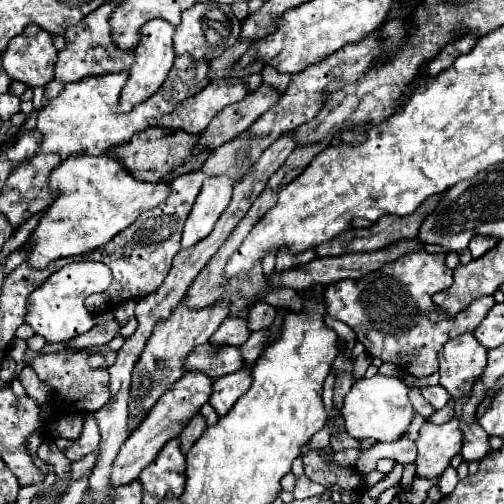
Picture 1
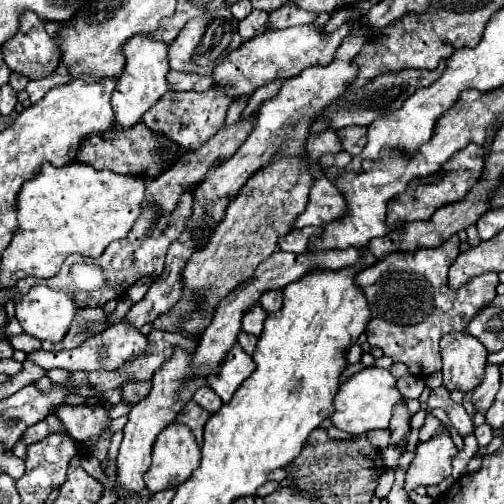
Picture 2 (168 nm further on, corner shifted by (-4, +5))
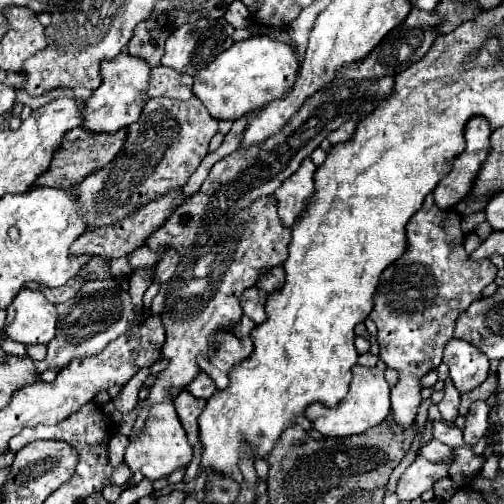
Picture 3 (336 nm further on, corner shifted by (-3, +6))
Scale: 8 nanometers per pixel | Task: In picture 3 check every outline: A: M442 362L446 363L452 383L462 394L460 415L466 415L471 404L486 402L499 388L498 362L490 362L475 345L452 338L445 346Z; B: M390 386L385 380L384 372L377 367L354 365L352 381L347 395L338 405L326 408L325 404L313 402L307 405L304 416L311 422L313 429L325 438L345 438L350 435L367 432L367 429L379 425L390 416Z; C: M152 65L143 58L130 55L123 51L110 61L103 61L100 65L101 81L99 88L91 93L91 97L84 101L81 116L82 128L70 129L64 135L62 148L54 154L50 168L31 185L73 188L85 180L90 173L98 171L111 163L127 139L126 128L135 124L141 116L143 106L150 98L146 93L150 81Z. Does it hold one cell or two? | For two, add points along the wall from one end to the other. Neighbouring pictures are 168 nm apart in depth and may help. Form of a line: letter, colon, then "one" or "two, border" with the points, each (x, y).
A: two, border (490, 362), (484, 381), (462, 394)
B: one
C: two, border (82, 128), (91, 132), (113, 132), (119, 128), (125, 128)

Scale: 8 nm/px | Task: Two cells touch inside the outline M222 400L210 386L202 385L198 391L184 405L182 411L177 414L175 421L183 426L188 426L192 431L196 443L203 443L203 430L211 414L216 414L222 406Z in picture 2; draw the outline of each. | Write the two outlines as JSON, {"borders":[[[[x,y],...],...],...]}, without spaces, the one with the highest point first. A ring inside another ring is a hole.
{"borders":[[[[206,384],[202,385],[191,399],[204,408],[204,410],[210,412],[210,415],[216,414],[223,404],[221,398],[216,395],[216,392]]],[[[190,399],[187,405],[184,405],[182,411],[177,414],[175,421],[183,426],[188,426],[192,431],[196,443],[201,445],[203,443],[203,430],[206,422],[211,417],[210,412],[204,410],[194,400]]]]}

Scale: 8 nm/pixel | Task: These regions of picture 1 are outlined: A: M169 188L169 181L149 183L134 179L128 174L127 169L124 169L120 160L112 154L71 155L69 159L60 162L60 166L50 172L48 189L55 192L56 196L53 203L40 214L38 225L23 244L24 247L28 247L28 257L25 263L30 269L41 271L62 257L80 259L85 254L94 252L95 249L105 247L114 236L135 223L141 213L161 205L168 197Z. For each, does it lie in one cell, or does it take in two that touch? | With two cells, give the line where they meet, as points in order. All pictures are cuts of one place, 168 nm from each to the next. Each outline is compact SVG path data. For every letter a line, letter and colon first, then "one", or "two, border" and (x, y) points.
A: one

